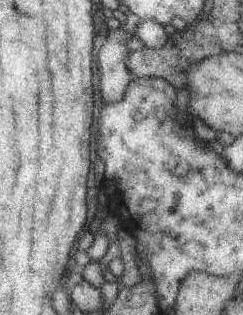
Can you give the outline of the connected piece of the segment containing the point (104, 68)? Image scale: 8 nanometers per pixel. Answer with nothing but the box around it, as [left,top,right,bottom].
[96,29,132,105]

